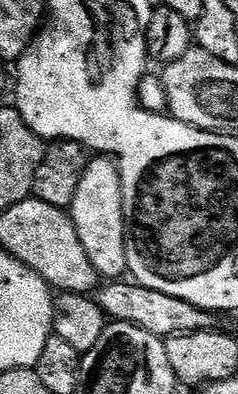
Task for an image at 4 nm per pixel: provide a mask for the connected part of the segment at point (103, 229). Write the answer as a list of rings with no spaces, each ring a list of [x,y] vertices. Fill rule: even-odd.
[[[95,155],[88,160],[85,175],[81,175],[81,184],[77,187],[77,195],[73,195],[69,212],[77,235],[81,239],[81,247],[85,247],[85,255],[89,255],[89,263],[93,263],[100,278],[122,278],[128,272],[125,247],[127,228],[123,222],[119,169],[112,158]]]

